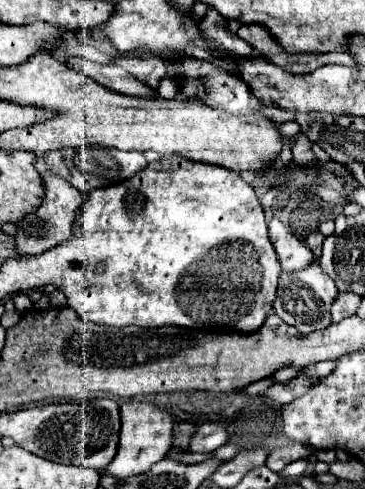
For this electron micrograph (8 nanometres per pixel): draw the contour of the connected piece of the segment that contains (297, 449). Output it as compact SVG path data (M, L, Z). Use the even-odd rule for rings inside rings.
M293 442L288 447L271 451L265 465L273 472L279 473L286 465L305 457L306 454L308 450L306 451L305 445Z

